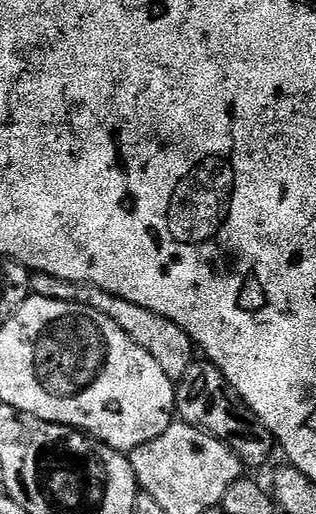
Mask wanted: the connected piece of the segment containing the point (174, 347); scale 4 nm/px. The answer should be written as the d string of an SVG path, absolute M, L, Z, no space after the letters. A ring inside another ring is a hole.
M35 272L31 277L31 291L41 298L53 298L70 304L80 304L89 310L97 310L97 314L105 314L105 318L113 318L141 350L153 354L153 359L169 374L173 381L179 381L183 375L191 369L197 360L197 349L195 344L177 326L177 322L169 322L169 318L161 318L161 314L153 314L153 310L145 310L145 306L137 306L137 302L125 302L125 298L117 298L117 294L109 294L109 290L101 290L92 284L74 284L68 280L62 280L56 276L50 276L44 272Z

